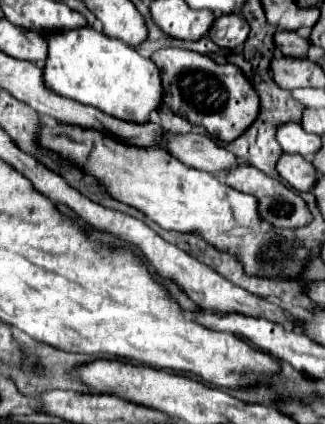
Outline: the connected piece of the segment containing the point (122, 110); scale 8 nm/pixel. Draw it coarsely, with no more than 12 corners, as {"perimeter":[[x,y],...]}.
{"perimeter":[[90,25],[46,37],[46,85],[130,123],[162,109],[160,69]]}

